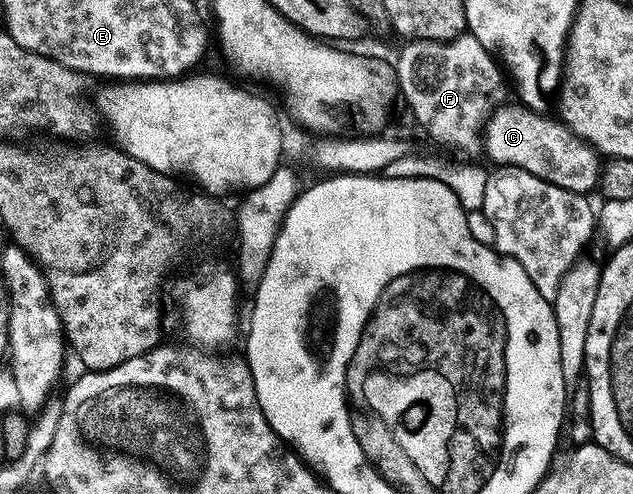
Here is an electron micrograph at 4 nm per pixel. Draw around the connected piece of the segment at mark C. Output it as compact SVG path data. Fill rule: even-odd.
M504 102L488 116L481 132L481 144L487 147L487 156L495 166L523 168L529 174L550 184L561 186L580 194L596 191L601 171L601 156L590 144L586 144L567 125L558 119L543 116L542 111L528 108L522 103Z

